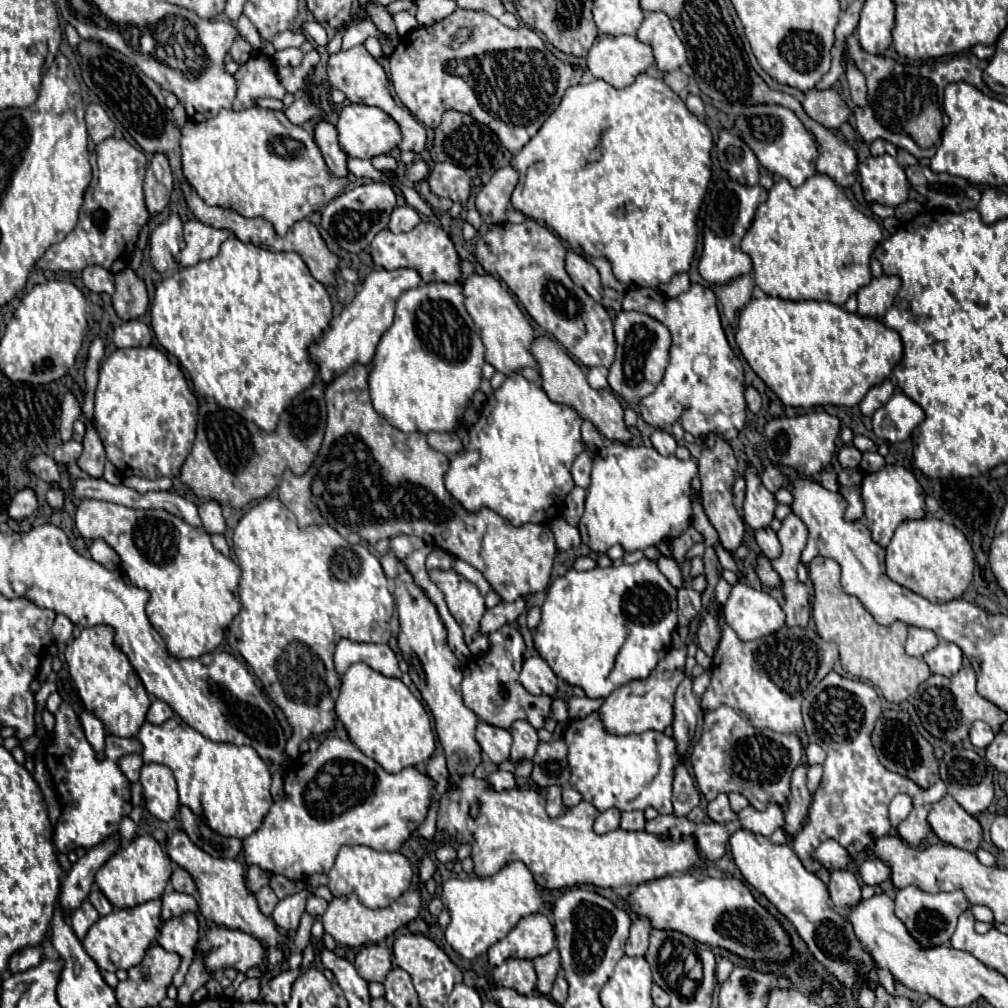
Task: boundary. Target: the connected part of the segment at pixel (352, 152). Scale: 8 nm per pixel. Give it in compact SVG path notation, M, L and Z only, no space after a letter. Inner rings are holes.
M345 105L339 113L337 123L339 133L339 145L349 157L357 159L373 159L377 155L387 155L393 149L401 145L401 129L393 117L389 117L379 107L367 107L367 105Z

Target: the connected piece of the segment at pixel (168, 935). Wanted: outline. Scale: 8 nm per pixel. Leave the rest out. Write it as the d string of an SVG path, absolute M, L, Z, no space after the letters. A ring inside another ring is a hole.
M183 913L163 923L159 945L167 951L181 955L181 967L173 979L173 985L179 989L183 985L183 977L193 961L193 949L199 941L199 919L195 913Z

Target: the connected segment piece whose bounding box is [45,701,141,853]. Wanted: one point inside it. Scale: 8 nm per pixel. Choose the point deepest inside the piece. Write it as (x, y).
(95, 796)

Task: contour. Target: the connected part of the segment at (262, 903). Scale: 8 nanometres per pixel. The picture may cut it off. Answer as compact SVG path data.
M267 885L267 887L263 887L261 891L257 891L255 893L255 897L257 897L257 905L259 905L259 909L261 909L261 913L265 913L267 917L273 913L273 909L275 909L275 905L277 905L277 895L273 893L273 889Z

